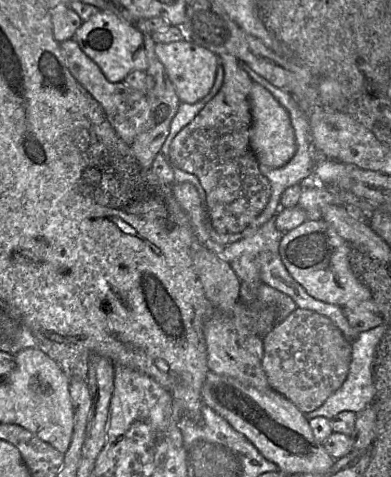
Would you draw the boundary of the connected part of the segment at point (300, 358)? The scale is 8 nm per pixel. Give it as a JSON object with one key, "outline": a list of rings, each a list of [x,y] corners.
{"outline":[[[297,308],[263,338],[262,366],[271,388],[292,401],[304,414],[319,408],[345,382],[352,343],[327,317]]]}

